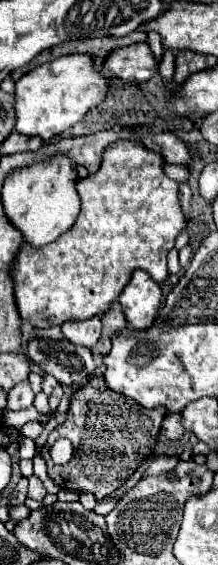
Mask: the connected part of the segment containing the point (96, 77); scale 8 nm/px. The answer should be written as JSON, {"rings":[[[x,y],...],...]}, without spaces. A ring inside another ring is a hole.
{"rings":[[[88,54],[60,56],[34,68],[16,82],[16,130],[26,136],[40,136],[46,142],[60,136],[80,122],[90,108],[96,108],[104,100],[106,84],[106,76],[92,68]]]}

